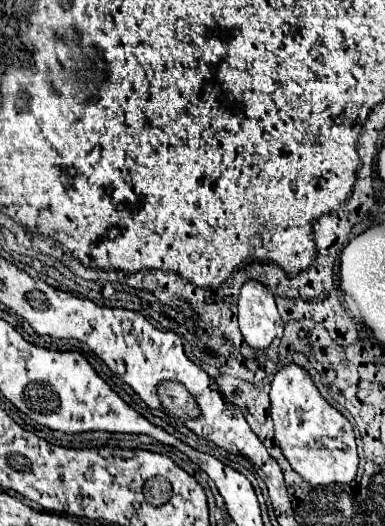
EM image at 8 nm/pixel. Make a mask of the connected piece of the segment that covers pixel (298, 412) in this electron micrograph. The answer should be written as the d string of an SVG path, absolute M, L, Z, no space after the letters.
M292 363L281 369L272 381L270 391L270 415L274 421L276 441L292 465L292 469L310 485L330 485L330 483L350 483L356 477L358 453L354 431L348 419L334 409L316 389L312 377L306 369Z

